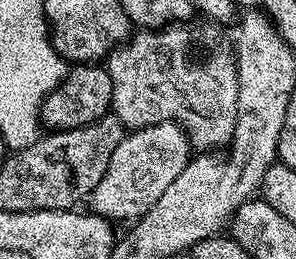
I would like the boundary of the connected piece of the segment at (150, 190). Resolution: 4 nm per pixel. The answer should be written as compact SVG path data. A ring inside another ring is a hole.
M176 121L156 123L150 127L139 127L130 130L123 141L119 141L107 173L99 181L91 196L92 210L110 220L129 219L136 221L159 201L167 185L183 173L191 158L191 139L184 127Z

